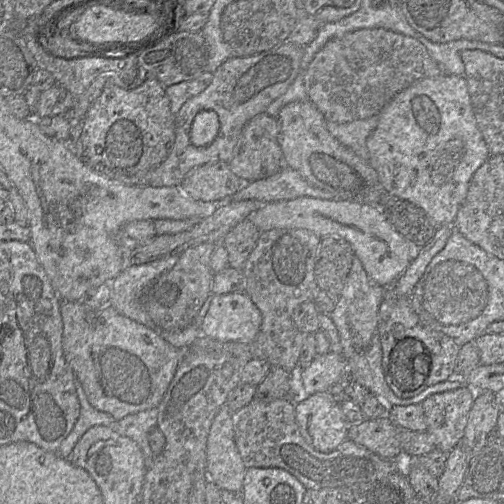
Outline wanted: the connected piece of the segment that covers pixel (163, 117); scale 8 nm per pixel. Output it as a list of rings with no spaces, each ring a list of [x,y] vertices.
[[[146,78],[139,86],[134,89],[125,89],[113,83],[107,83],[100,97],[91,105],[82,119],[82,131],[80,135],[80,155],[82,159],[92,167],[106,167],[115,175],[133,177],[144,175],[151,169],[162,163],[170,153],[175,141],[175,115],[170,109],[170,100],[164,87],[155,78]]]

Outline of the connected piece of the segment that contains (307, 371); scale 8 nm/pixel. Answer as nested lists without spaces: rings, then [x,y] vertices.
[[[330,351],[317,355],[312,363],[300,369],[300,380],[305,391],[311,396],[319,392],[328,392],[348,374],[348,361],[342,355]]]

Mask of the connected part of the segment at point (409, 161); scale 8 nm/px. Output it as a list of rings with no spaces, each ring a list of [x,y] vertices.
[[[445,73],[438,77],[419,80],[398,93],[378,114],[378,123],[367,140],[367,148],[367,161],[377,172],[379,181],[384,190],[395,198],[409,201],[423,209],[436,227],[453,224],[458,210],[467,195],[472,176],[476,170],[491,156],[476,123],[465,77]]]

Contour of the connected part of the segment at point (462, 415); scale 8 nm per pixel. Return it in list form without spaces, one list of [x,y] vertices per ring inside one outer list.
[[[465,385],[432,394],[421,403],[436,449],[449,453],[461,443],[475,397],[476,391]]]

